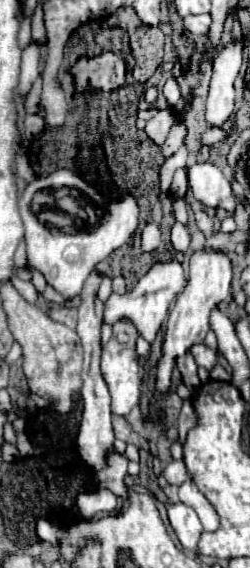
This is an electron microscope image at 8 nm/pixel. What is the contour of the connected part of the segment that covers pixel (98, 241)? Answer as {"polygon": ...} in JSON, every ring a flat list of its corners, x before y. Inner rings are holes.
{"polygon":[[60,168,56,172,52,172,46,178,36,178,28,184,28,188,24,190,24,194,20,196,20,214,26,226,26,254,28,254,28,266,34,270,40,270,46,278,46,282,58,290,64,298,76,298,82,290,84,280,88,278,88,274,96,268,98,262,102,262,104,258,108,258,116,248,120,248,122,244,126,244,132,234,138,228,138,204,136,198,132,194,122,194,118,200,110,200,106,196,102,196,94,186,90,186,86,180,82,180,78,174],[48,188,76,188,80,190,84,196,88,196,90,200,94,200,96,204,106,204,108,214,104,218,104,226,96,226,96,228,80,228,80,230,70,230,70,228,60,228,52,222,40,222,38,214,32,212,32,198,38,190,48,190]]}

